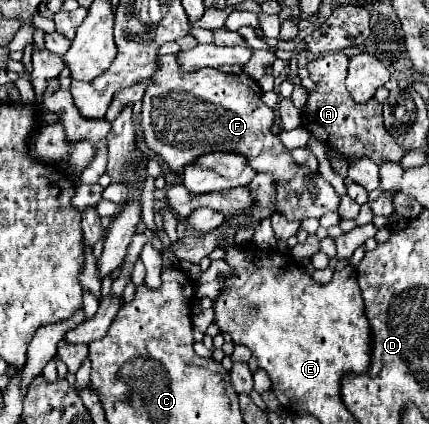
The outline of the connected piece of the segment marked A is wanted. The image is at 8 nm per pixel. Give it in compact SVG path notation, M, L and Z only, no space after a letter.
M344 51L322 55L318 59L312 59L306 65L306 69L310 73L308 77L314 81L316 87L308 93L306 107L300 115L302 127L306 127L306 131L312 137L326 143L330 149L336 149L346 161L368 157L376 165L384 161L400 163L400 159L406 155L406 149L400 147L386 131L382 123L382 105L376 99L370 99L366 103L356 103L352 95L346 91L344 79L348 71L348 55Z

